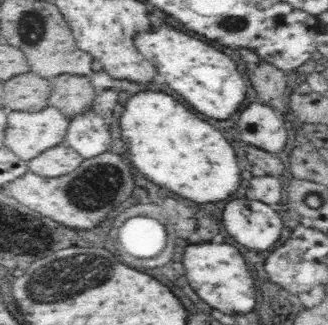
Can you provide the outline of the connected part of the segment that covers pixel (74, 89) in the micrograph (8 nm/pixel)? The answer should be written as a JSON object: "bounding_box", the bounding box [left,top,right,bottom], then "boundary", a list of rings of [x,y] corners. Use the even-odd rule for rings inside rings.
{"bounding_box":[51,74,95,118],"boundary":[[[61,74],[53,78],[55,98],[51,98],[51,106],[61,108],[65,118],[73,118],[93,106],[95,92],[89,76]]]}

